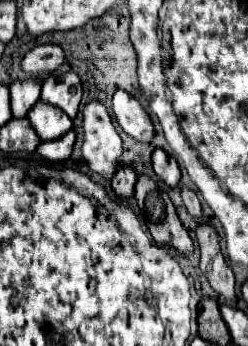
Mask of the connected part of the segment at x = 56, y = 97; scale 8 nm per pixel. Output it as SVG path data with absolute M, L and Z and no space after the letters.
M73 72L61 76L59 80L49 76L43 82L41 100L51 104L51 106L61 108L73 120L77 116L79 102L81 102L81 80L79 80L79 76Z

